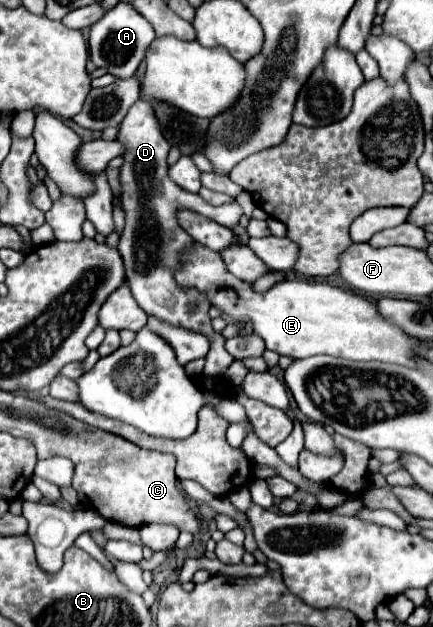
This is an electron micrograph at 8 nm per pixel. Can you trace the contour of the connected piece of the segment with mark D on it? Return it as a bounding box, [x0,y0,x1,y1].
[116,101,244,377]

